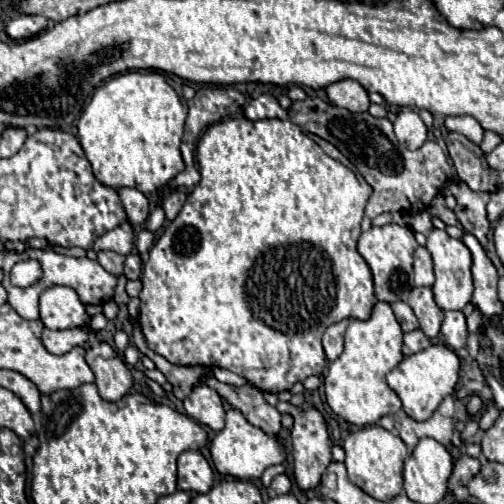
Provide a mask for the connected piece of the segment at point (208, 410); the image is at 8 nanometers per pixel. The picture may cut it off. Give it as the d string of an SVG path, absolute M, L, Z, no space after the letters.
M208 386L194 388L186 398L184 398L184 410L190 418L196 422L212 428L214 432L224 428L224 406L222 398L216 390Z

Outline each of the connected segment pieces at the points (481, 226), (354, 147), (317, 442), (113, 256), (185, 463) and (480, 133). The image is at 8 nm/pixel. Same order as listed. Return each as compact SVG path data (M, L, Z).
M460 180L450 182L448 192L454 194L454 198L458 202L454 212L456 212L458 220L460 220L460 224L464 226L464 230L474 234L480 240L480 244L486 246L488 230L490 230L490 222L486 218L488 194L486 192L474 192Z
M306 98L304 102L294 102L294 106L290 108L290 118L304 132L316 134L334 144L372 186L374 192L366 206L368 218L384 212L422 212L430 206L432 198L452 176L452 168L436 142L424 142L424 146L412 152L396 140L392 122L388 118L374 118L370 112L352 114L346 108L336 108L334 104L320 98Z
M278 402L280 410L284 414L290 414L294 418L294 428L292 428L292 456L294 456L294 476L296 482L302 490L310 490L316 488L320 484L320 476L324 474L324 470L328 468L328 464L332 462L332 452L330 452L330 436L328 436L328 426L324 416L320 414L318 408L310 406L310 408L300 408L300 406L292 406L290 402Z
M98 252L98 262L104 270L108 270L114 276L120 276L124 270L124 256L116 252Z
M186 450L178 456L178 488L192 492L208 492L212 488L212 468L196 450Z
M456 116L456 118L446 118L446 128L452 132L460 132L466 138L470 138L474 144L480 144L484 138L484 128L478 124L476 118L472 116Z

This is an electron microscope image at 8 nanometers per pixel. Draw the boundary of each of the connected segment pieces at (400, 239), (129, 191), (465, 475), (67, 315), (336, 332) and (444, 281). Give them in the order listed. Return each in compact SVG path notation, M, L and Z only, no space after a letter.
M386 224L386 226L372 226L370 230L362 232L358 238L358 252L366 260L366 264L372 270L374 278L374 294L376 300L382 302L406 302L410 296L410 290L414 288L412 284L412 262L414 262L414 250L418 248L414 240L414 232L408 226L398 226L398 224Z
M120 188L118 190L118 196L124 204L124 210L128 214L128 222L134 224L134 226L142 226L150 214L150 202L148 198L136 190L136 188Z
M460 456L454 464L454 472L450 476L450 484L452 486L466 486L474 476L476 472L480 470L480 462L476 458L470 458L470 456Z
M52 286L40 296L40 318L46 328L88 328L90 316L76 292L66 286Z
M340 320L332 326L326 328L324 332L324 352L326 352L326 358L332 362L340 356L340 352L344 350L344 332L346 332L346 326L348 326L348 320Z
M434 228L430 234L428 234L428 244L426 244L432 260L434 260L434 274L436 274L436 282L432 286L434 290L434 300L444 308L444 310L450 310L450 308L456 308L456 310L462 310L470 298L472 298L472 278L470 278L470 266L472 266L472 258L470 258L470 252L468 248L464 246L462 240L456 240L456 238L450 238L446 234L446 230L438 230Z

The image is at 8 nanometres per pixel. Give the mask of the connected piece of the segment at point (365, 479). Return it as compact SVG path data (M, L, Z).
M366 426L358 432L348 434L342 448L346 452L344 464L348 470L348 478L358 488L362 488L366 494L370 494L376 500L390 500L402 494L402 462L408 456L408 450L404 448L400 436L380 426Z

